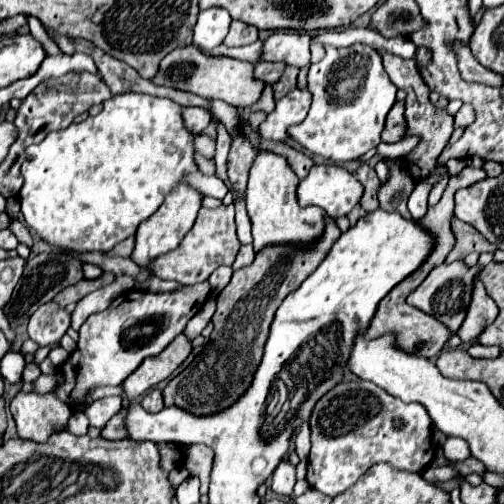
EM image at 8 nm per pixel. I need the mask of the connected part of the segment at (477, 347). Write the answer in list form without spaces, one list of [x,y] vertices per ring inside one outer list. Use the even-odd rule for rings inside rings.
[[[472,343],[468,347],[468,353],[472,357],[498,357],[500,355],[500,347],[486,347],[486,345],[480,345],[480,343]]]

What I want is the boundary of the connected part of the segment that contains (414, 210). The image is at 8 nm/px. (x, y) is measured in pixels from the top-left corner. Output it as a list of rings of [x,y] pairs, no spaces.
[[[432,172],[432,175],[422,181],[422,183],[417,183],[408,199],[408,211],[412,213],[412,219],[422,219],[426,215],[426,209],[428,209],[428,196],[430,190],[434,183],[438,181],[438,175]]]

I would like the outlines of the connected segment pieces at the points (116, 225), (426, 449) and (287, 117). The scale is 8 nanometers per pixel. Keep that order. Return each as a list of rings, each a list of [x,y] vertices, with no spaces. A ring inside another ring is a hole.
[[[118,93],[102,105],[104,109],[96,117],[72,123],[66,129],[50,131],[42,143],[26,147],[28,159],[24,159],[20,167],[24,183],[18,191],[18,201],[26,225],[52,249],[78,255],[110,251],[116,243],[132,237],[138,225],[158,211],[166,193],[180,183],[218,199],[228,193],[228,187],[220,177],[208,177],[198,169],[194,159],[196,135],[186,129],[178,103],[146,93]]]
[[[344,381],[328,391],[312,411],[312,449],[308,483],[312,489],[336,497],[374,463],[390,463],[402,471],[424,471],[434,457],[432,427],[420,403],[404,403],[368,381]]]
[[[294,89],[284,99],[276,101],[276,109],[258,127],[258,135],[274,143],[284,143],[286,139],[290,139],[288,127],[304,121],[308,107],[310,107],[310,93]]]

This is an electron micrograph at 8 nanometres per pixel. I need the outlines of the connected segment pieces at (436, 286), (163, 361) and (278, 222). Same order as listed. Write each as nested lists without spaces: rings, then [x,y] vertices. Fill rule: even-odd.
[[[454,261],[450,265],[442,263],[430,271],[430,275],[406,297],[408,305],[422,309],[424,313],[432,315],[440,323],[444,323],[450,333],[456,333],[466,317],[466,309],[470,303],[472,287],[474,287],[474,277],[478,275],[478,267],[466,267],[462,261]]]
[[[186,335],[176,337],[176,341],[172,341],[172,345],[164,349],[164,353],[160,353],[160,357],[150,357],[148,361],[144,361],[144,365],[140,365],[136,373],[132,373],[122,383],[122,389],[124,389],[122,397],[128,401],[134,401],[140,395],[148,393],[156,383],[170,377],[170,373],[190,355],[190,351],[192,351],[192,345],[186,339]]]
[[[266,149],[256,151],[256,159],[248,173],[246,209],[252,221],[254,251],[270,243],[300,243],[310,245],[324,231],[324,211],[320,207],[300,207],[298,203],[298,177],[286,157]]]

